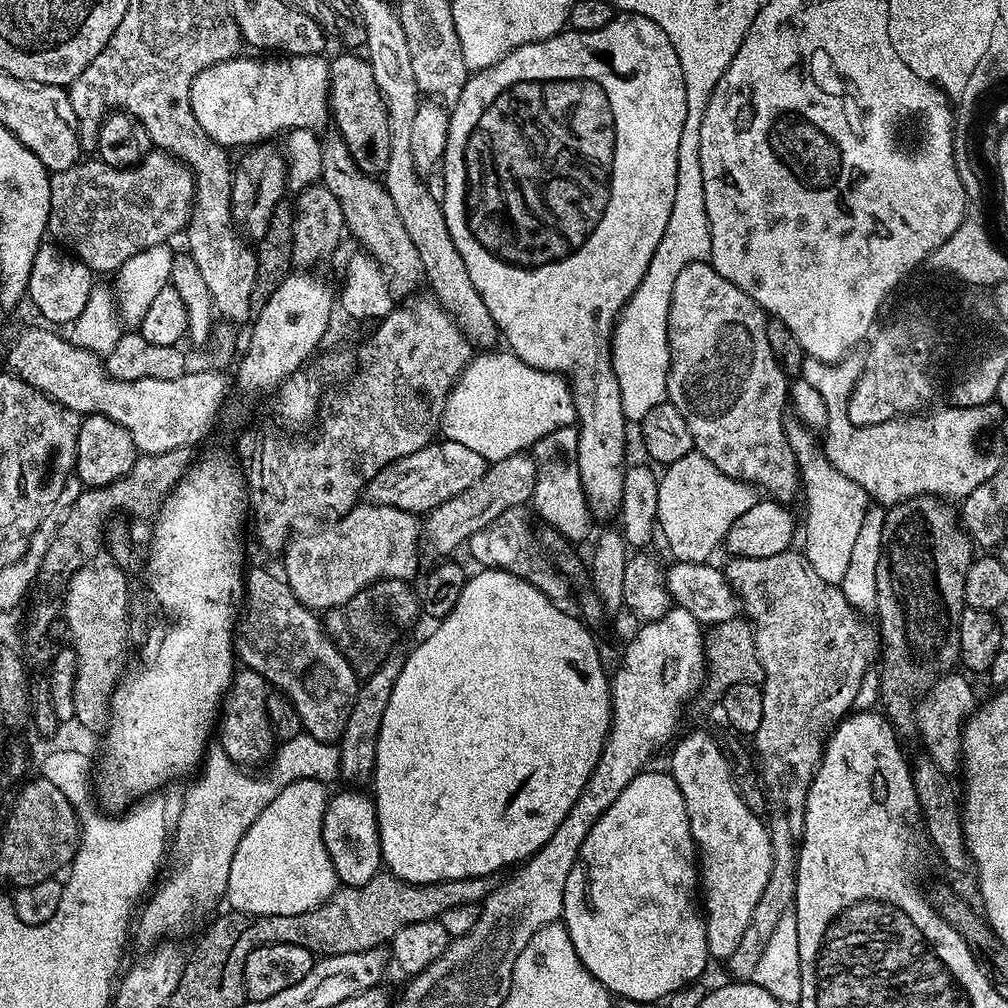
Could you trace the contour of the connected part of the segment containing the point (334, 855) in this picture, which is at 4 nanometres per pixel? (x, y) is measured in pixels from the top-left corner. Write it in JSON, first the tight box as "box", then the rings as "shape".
{"box":[322,790,382,888],"shape":[[[348,790],[352,792],[340,792],[331,797],[324,811],[322,822],[322,842],[326,846],[326,854],[330,854],[330,862],[336,871],[336,879],[341,885],[350,888],[360,888],[370,878],[374,878],[382,868],[380,855],[380,831],[376,821],[376,801],[364,790]]]}

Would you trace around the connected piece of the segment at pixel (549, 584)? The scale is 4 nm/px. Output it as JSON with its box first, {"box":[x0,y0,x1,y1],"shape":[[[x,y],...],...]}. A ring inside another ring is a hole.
{"box":[470,506,570,602],"shape":[[[522,506],[506,510],[489,525],[478,530],[478,534],[474,534],[470,541],[472,556],[481,567],[512,573],[516,577],[530,581],[547,597],[564,602],[564,599],[567,596],[569,599],[570,596],[568,579],[553,567],[551,560],[544,554],[535,531],[532,532],[530,528],[530,520],[525,511],[527,509]]]}

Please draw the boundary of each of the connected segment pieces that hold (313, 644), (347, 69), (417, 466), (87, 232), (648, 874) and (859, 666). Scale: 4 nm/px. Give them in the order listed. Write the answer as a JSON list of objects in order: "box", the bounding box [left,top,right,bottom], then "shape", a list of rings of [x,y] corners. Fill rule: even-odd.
[{"box":[234,568,358,742],"shape":[[[264,568],[247,569],[248,613],[245,616],[243,613],[234,640],[239,663],[247,671],[257,672],[290,701],[307,735],[329,742],[339,741],[354,706],[358,687],[356,669],[328,637],[321,617],[294,598],[294,590],[290,590],[287,580],[277,573],[276,576]]]},{"box":[328,54,390,177],"shape":[[[344,54],[348,56],[331,57],[328,69],[330,82],[328,83],[328,103],[330,118],[340,131],[339,139],[352,155],[352,161],[368,176],[379,177],[386,170],[390,162],[390,122],[388,111],[384,105],[382,94],[378,90],[378,82],[374,80],[374,70],[368,65],[367,59],[360,54]]]},{"box":[366,438,489,514],"shape":[[[444,438],[386,466],[368,483],[366,496],[373,504],[385,504],[413,514],[427,514],[444,500],[474,486],[488,465],[489,461],[484,460],[482,454],[474,454],[474,450],[462,446],[462,442]]]},{"box":[47,150,196,273],"shape":[[[163,150],[148,152],[139,164],[133,164],[130,168],[115,168],[99,158],[87,160],[49,177],[50,214],[47,233],[91,268],[93,273],[115,273],[142,250],[171,241],[175,232],[183,233],[187,229],[188,219],[192,216],[192,201],[196,198],[196,182],[192,178],[192,170],[181,160]]]},{"box":[562,770,710,1004],"shape":[[[645,770],[639,772],[632,779],[630,786],[614,798],[614,806],[594,822],[594,830],[586,834],[586,842],[582,842],[580,856],[574,862],[574,870],[570,870],[570,878],[566,878],[566,890],[564,891],[564,914],[562,923],[564,929],[570,934],[570,942],[586,970],[602,986],[607,988],[613,997],[621,996],[624,1000],[633,1000],[636,1004],[652,1004],[655,1000],[660,1002],[667,1001],[668,997],[674,992],[679,992],[681,988],[691,985],[692,980],[696,980],[710,965],[708,947],[706,946],[706,926],[702,915],[701,905],[697,900],[698,896],[698,853],[696,843],[690,830],[690,818],[686,812],[686,802],[682,798],[682,790],[678,788],[678,782],[667,771],[651,772]]]},{"box":[722,550,878,830],"shape":[[[789,550],[782,554],[770,554],[770,558],[746,558],[745,556],[737,556],[729,559],[728,565],[723,565],[722,571],[729,580],[732,581],[732,587],[735,588],[737,596],[740,598],[742,612],[750,621],[752,630],[756,634],[756,645],[758,646],[758,658],[762,662],[764,670],[764,679],[762,687],[762,722],[758,726],[754,737],[756,743],[756,752],[760,755],[760,772],[764,775],[766,783],[772,787],[774,795],[780,799],[780,804],[785,808],[789,828],[800,830],[804,827],[804,803],[808,797],[808,791],[812,785],[812,778],[815,776],[818,766],[820,765],[820,757],[824,754],[824,746],[826,737],[836,727],[837,723],[844,719],[853,711],[852,703],[858,693],[858,688],[863,685],[864,677],[869,675],[868,656],[875,657],[878,652],[878,644],[875,639],[868,640],[868,636],[864,633],[864,628],[860,625],[858,612],[847,601],[841,588],[835,584],[827,584],[822,582],[822,578],[818,578],[818,574],[814,572],[814,566],[810,566],[810,562],[799,551]]]}]

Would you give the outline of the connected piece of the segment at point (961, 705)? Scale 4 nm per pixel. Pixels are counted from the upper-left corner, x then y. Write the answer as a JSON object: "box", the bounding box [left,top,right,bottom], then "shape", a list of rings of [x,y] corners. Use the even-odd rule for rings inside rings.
{"box":[914,674,978,774],"shape":[[[949,674],[940,677],[923,696],[920,697],[914,713],[915,723],[920,728],[920,736],[924,739],[924,748],[927,757],[938,766],[938,770],[949,774],[959,773],[962,768],[962,738],[964,737],[964,724],[968,717],[975,713],[978,707],[976,692],[969,677]]]}

